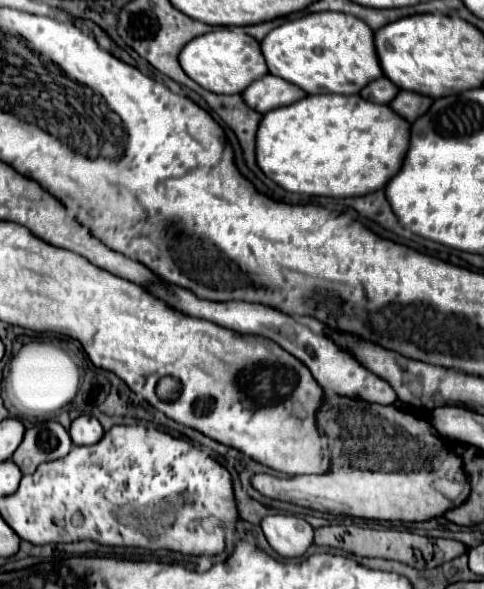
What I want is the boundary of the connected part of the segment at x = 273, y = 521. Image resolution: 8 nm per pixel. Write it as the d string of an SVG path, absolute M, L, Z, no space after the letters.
M266 516L262 520L262 530L270 546L284 558L302 556L314 542L314 528L298 516Z

